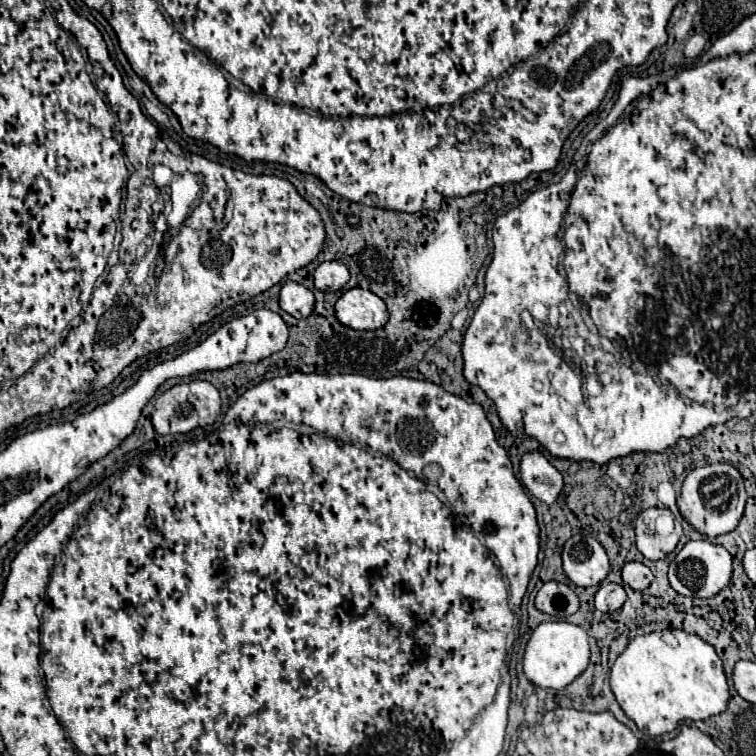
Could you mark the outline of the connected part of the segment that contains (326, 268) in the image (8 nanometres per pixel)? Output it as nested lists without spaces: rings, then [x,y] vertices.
[[[324,261],[318,265],[314,273],[314,285],[320,291],[338,291],[350,279],[350,273],[340,261]]]

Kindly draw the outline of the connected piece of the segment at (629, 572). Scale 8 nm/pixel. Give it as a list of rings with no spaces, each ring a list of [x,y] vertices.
[[[632,561],[632,563],[626,563],[626,565],[622,567],[622,579],[624,579],[624,583],[630,585],[634,591],[644,591],[644,589],[648,589],[648,585],[652,583],[654,575],[652,575],[652,571],[650,571],[646,565],[642,565],[642,563],[638,563],[638,561]]]

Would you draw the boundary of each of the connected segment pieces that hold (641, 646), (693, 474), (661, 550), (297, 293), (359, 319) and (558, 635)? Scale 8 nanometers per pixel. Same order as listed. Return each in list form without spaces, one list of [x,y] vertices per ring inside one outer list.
[[[682,629],[674,631],[676,645],[662,641],[662,633],[636,637],[618,655],[610,685],[624,713],[638,725],[640,731],[650,731],[652,737],[674,731],[682,721],[708,719],[726,709],[730,693],[716,649]]]
[[[712,463],[700,469],[692,469],[682,483],[680,493],[680,513],[682,517],[702,535],[714,539],[716,535],[730,533],[744,513],[744,481],[740,471],[730,463]]]
[[[662,507],[642,511],[636,519],[634,529],[636,529],[636,547],[650,561],[664,559],[668,553],[674,551],[680,539],[672,511]]]
[[[286,281],[280,291],[280,307],[296,319],[304,319],[314,309],[314,293],[302,283]]]
[[[354,287],[338,299],[336,319],[352,329],[380,329],[388,323],[388,309],[372,291]]]
[[[566,621],[540,623],[534,629],[534,633],[524,649],[524,659],[522,659],[524,675],[536,687],[564,689],[588,667],[588,661],[590,661],[590,645],[588,643],[590,643],[588,633],[574,623],[566,623]]]

